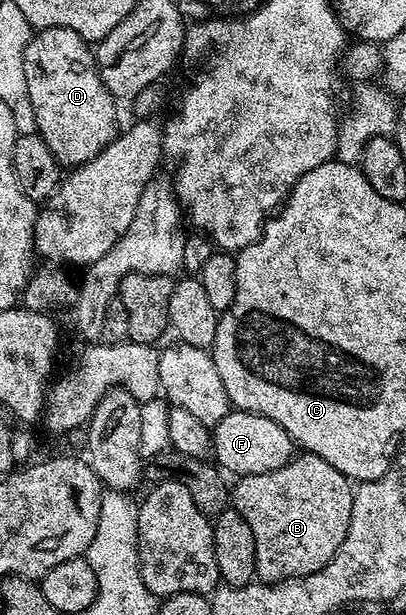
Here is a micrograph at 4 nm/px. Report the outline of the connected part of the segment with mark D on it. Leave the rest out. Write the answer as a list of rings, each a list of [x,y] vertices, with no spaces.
[[[71,29],[37,31],[30,38],[25,50],[25,72],[31,109],[35,109],[36,134],[40,135],[43,141],[47,141],[47,149],[51,149],[58,163],[69,169],[86,163],[95,158],[118,134],[118,104],[97,73],[97,60],[90,44],[81,39],[79,33],[71,33]]]

